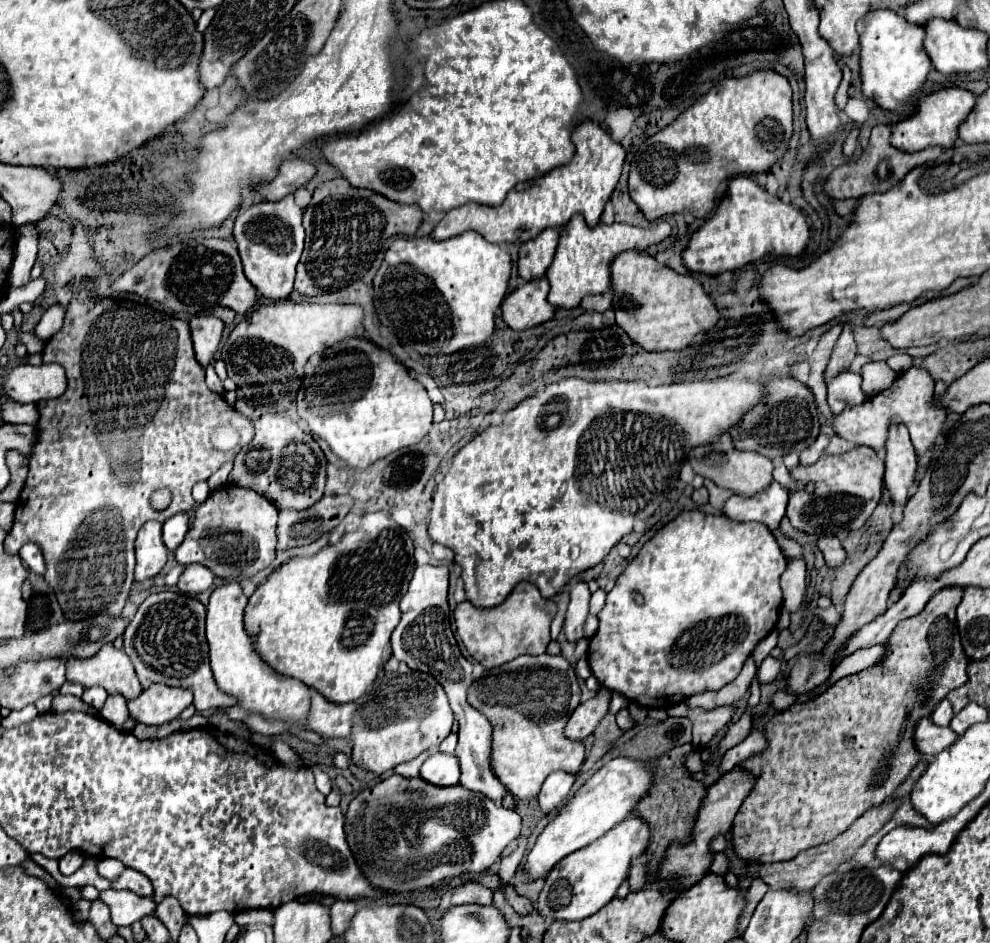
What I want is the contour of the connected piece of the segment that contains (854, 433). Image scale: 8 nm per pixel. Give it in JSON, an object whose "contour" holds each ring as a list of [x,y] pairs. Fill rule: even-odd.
{"contour":[[[912,366],[910,370],[900,374],[890,388],[868,398],[860,406],[854,406],[852,410],[846,410],[844,414],[840,414],[840,418],[834,418],[832,428],[836,430],[836,434],[840,438],[844,438],[856,446],[860,446],[860,444],[870,446],[872,450],[878,452],[878,450],[886,448],[892,420],[900,420],[904,426],[908,426],[916,454],[918,454],[918,458],[922,458],[934,446],[934,440],[942,434],[942,426],[946,420],[946,412],[940,410],[932,402],[932,396],[934,396],[932,376],[926,370]]]}

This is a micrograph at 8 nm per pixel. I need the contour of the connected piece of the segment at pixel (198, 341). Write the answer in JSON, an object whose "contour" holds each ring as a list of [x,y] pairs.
{"contour":[[[198,316],[190,320],[190,332],[198,362],[208,368],[214,362],[214,354],[222,342],[224,322],[214,316]]]}

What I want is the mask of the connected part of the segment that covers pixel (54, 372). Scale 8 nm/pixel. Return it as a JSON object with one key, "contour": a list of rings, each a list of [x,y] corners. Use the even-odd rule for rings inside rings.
{"contour":[[[18,364],[4,378],[4,392],[20,404],[58,398],[66,390],[66,376],[60,364]]]}

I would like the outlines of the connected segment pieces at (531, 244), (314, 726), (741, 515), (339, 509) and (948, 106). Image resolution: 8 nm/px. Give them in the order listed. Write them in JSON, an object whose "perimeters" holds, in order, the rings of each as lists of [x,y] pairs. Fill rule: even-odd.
{"perimeters":[[[[548,228],[538,238],[528,240],[520,246],[518,274],[524,282],[542,278],[546,274],[546,270],[554,260],[558,238],[560,238],[560,232],[556,228]]],[[[312,692],[312,714],[308,716],[308,730],[322,734],[324,738],[344,738],[350,740],[352,716],[356,712],[356,702],[336,704],[326,700],[320,692]]],[[[774,482],[772,488],[754,494],[750,498],[738,494],[730,496],[722,508],[722,514],[726,518],[732,518],[734,522],[756,520],[766,524],[770,530],[778,530],[786,514],[786,504],[788,504],[788,490],[778,482]]],[[[324,496],[320,502],[308,510],[280,510],[278,520],[278,550],[288,550],[304,544],[312,544],[322,534],[330,532],[352,508],[352,498],[342,496]]],[[[946,88],[922,98],[916,114],[904,122],[898,122],[892,128],[892,146],[904,152],[918,152],[930,146],[940,146],[942,150],[952,148],[958,138],[958,126],[968,118],[974,104],[974,94],[962,88]]]]}

